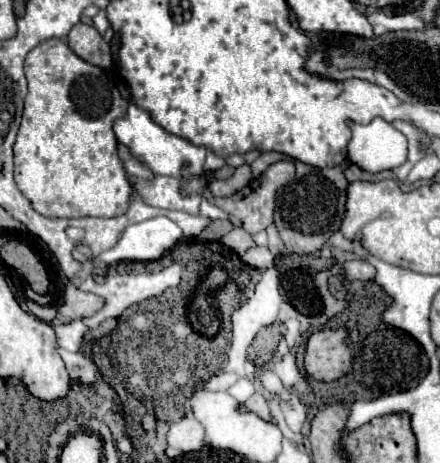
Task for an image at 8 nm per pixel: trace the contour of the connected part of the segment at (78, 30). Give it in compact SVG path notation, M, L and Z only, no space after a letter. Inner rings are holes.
M82 22L76 24L68 34L68 44L86 62L92 62L94 66L100 66L100 68L112 66L110 44L90 24L82 24Z

